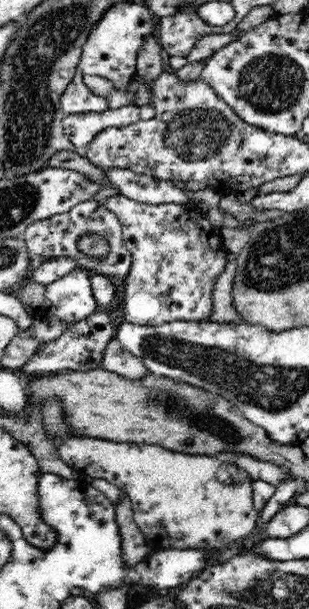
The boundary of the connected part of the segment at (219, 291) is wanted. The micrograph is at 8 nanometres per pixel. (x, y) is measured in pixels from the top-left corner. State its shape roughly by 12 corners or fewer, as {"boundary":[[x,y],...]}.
{"boundary":[[236,255],[215,278],[209,321],[243,323],[233,305]]}

